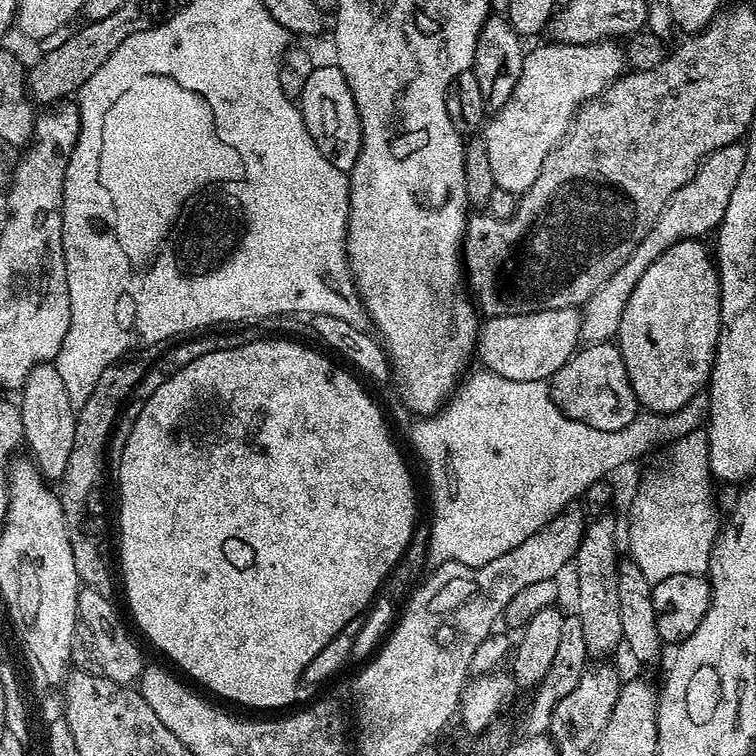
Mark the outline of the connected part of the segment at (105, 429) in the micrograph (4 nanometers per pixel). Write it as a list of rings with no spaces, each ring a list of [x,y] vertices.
[[[136,350],[131,354],[116,360],[106,370],[102,370],[102,378],[98,378],[98,386],[94,386],[94,394],[86,398],[86,402],[76,412],[74,426],[74,442],[78,442],[78,452],[70,456],[69,461],[74,466],[70,474],[64,474],[70,484],[58,484],[66,488],[58,488],[60,505],[64,511],[64,521],[68,527],[70,550],[74,554],[74,570],[78,570],[78,578],[85,588],[98,590],[98,594],[111,597],[112,572],[100,553],[100,544],[96,541],[96,527],[100,524],[101,492],[88,492],[94,480],[98,478],[98,470],[106,470],[106,453],[108,451],[108,437],[116,427],[116,417],[120,415],[122,405],[128,396],[144,380],[148,367],[152,364],[151,351]]]

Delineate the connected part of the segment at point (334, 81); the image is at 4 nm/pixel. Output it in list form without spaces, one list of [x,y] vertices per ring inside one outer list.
[[[335,64],[317,65],[304,84],[298,106],[303,114],[303,121],[306,122],[306,128],[322,156],[332,166],[349,173],[361,150],[361,122],[353,92],[340,68]]]

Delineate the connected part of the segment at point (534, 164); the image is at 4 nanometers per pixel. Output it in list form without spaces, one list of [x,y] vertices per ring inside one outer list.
[[[611,39],[598,40],[595,44],[561,44],[559,42],[551,42],[552,44],[540,44],[536,49],[529,51],[522,62],[522,78],[518,78],[518,86],[514,86],[514,94],[510,94],[510,98],[502,105],[495,109],[496,116],[487,121],[486,127],[483,129],[482,138],[486,142],[486,152],[490,154],[490,170],[494,170],[494,182],[497,188],[508,190],[515,194],[522,194],[526,190],[530,190],[530,186],[534,186],[534,178],[538,178],[538,170],[542,170],[542,162],[546,162],[546,154],[550,154],[550,150],[554,150],[557,144],[568,135],[568,129],[572,126],[577,112],[587,100],[593,100],[595,96],[601,96],[609,86],[618,79],[619,76],[625,75],[626,72],[626,52],[623,47],[620,48],[619,43],[613,42]]]

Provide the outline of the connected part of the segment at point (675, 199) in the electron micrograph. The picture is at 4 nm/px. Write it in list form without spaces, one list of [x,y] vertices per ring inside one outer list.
[[[740,142],[708,153],[698,166],[694,178],[690,178],[682,190],[672,195],[658,222],[654,222],[650,234],[646,234],[646,238],[634,246],[634,254],[630,254],[630,258],[626,258],[626,262],[614,270],[613,276],[595,294],[590,294],[580,312],[581,341],[590,344],[611,341],[619,333],[622,310],[626,310],[626,302],[630,302],[630,294],[634,294],[634,286],[638,286],[642,274],[646,274],[646,270],[650,270],[650,266],[654,266],[654,262],[658,262],[658,258],[662,258],[670,246],[683,240],[700,240],[707,232],[708,235],[715,233],[726,214],[726,206],[730,206],[730,194],[734,194],[734,186],[738,186],[738,178],[742,178],[747,153],[747,147]]]

